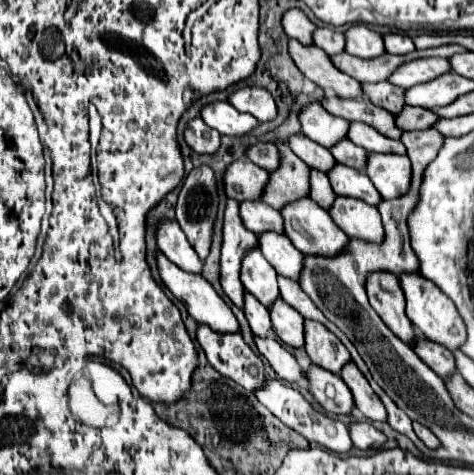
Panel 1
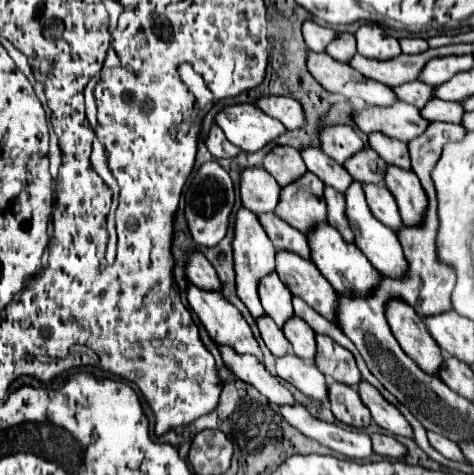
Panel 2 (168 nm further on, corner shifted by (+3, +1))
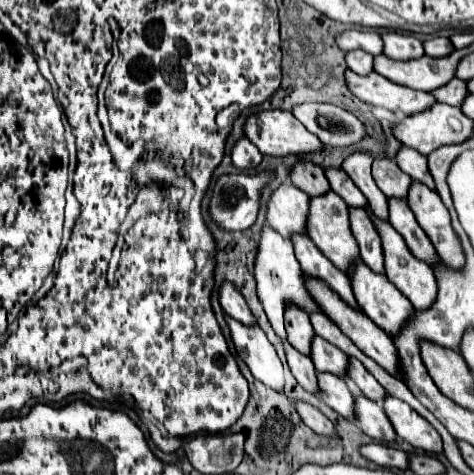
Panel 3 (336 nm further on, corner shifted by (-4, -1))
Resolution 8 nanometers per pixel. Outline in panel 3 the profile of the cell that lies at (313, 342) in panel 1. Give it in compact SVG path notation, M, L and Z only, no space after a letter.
M349 357L349 369L347 369L347 377L353 379L357 383L357 387L361 389L361 393L373 401L381 401L385 397L385 389L377 383L377 379L363 367L361 361L357 361L355 357Z

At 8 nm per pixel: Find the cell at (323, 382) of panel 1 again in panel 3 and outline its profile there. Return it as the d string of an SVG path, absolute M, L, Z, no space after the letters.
M363 395L355 397L355 421L359 429L375 441L395 441L395 429L389 423L383 407Z

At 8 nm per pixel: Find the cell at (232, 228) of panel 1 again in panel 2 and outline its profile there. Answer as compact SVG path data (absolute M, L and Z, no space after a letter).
M240 209L236 215L236 227L234 227L234 269L236 269L236 289L238 289L238 297L244 301L244 305L248 307L248 311L252 313L254 319L264 317L266 311L260 305L258 299L258 283L262 279L262 275L270 275L274 273L274 257L276 257L276 247L272 245L272 241L268 239L264 227L260 227L258 217L248 211L248 209Z

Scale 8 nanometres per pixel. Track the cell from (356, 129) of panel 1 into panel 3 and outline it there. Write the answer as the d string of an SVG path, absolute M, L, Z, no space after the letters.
M401 147L399 151L397 151L397 165L409 175L409 177L413 177L413 181L419 181L419 183L425 183L427 187L431 187L431 189L435 189L435 185L433 185L433 179L431 179L431 175L429 175L429 169L427 169L427 159L419 153L419 151L415 151L415 149L411 149L411 147Z

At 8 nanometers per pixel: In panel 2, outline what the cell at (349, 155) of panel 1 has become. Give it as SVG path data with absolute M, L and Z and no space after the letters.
M362 149L346 163L346 171L360 183L384 183L386 167L388 165L374 149Z

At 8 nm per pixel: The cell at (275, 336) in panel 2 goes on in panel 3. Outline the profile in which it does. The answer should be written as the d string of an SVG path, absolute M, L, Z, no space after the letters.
M283 341L283 349L285 349L285 357L287 357L287 365L293 373L293 377L297 379L297 383L307 389L309 393L317 393L317 371L315 371L315 365L313 361L299 353L289 341Z

